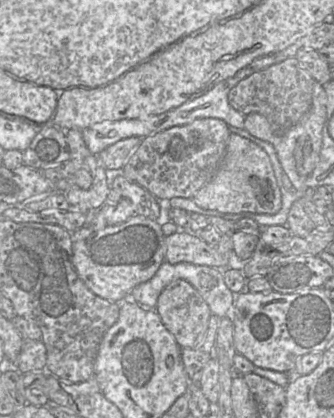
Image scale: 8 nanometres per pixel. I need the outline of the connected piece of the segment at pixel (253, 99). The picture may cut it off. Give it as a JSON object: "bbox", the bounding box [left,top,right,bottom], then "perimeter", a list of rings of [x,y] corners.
{"bbox":[228,57,315,133],"perimeter":[[[296,57],[287,58],[282,62],[256,71],[239,81],[228,93],[229,105],[247,115],[259,113],[270,124],[273,132],[281,133],[297,124],[309,111],[315,80],[300,65]]]}

